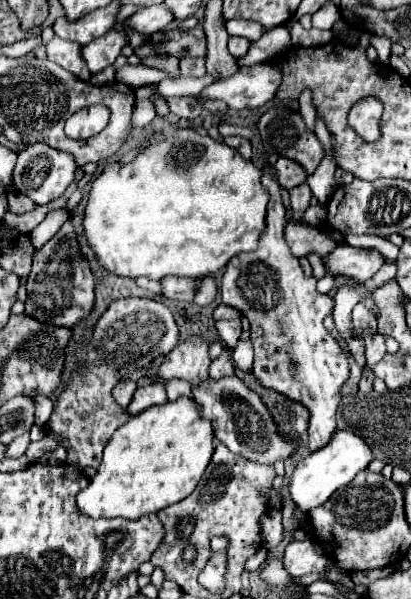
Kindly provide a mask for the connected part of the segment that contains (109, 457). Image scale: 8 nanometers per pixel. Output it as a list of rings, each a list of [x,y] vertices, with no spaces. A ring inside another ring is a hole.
[[[181,397],[175,403],[145,409],[143,413],[131,417],[123,427],[115,431],[115,437],[107,443],[103,451],[103,459],[97,473],[93,475],[89,485],[77,495],[77,509],[93,519],[123,517],[131,521],[149,513],[157,513],[193,493],[195,485],[199,483],[201,475],[205,473],[211,461],[213,451],[215,451],[215,435],[211,423],[199,417],[197,405],[187,397]]]

